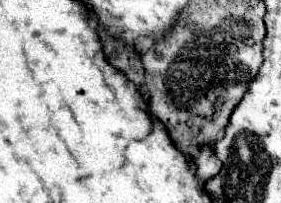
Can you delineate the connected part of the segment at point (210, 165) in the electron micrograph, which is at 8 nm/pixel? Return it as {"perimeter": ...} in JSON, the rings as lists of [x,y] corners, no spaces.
{"perimeter":[[[202,147],[196,159],[196,177],[206,183],[214,175],[218,175],[220,169],[222,169],[222,163],[218,163],[218,157],[214,155],[214,151],[210,147]]]}

